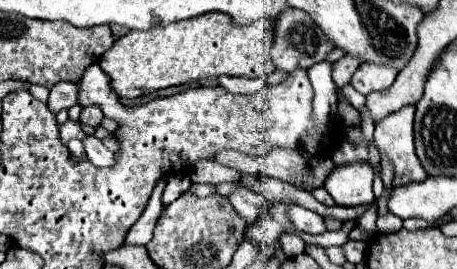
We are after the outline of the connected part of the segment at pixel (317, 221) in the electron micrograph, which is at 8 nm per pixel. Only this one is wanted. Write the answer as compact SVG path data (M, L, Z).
M289 205L287 215L293 223L293 227L301 233L309 233L309 235L317 235L317 233L325 233L325 225L323 225L323 217L317 215L315 211L309 211L301 205Z

